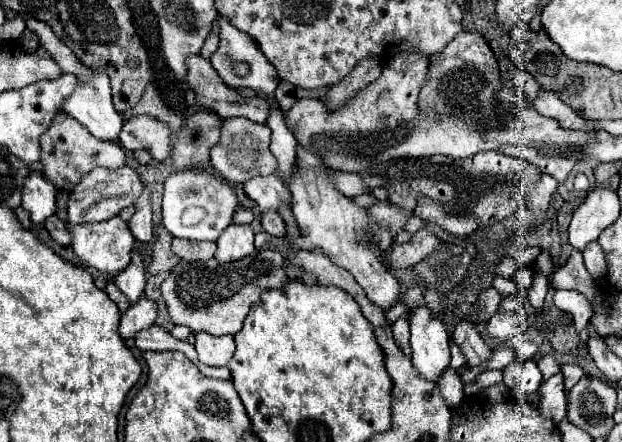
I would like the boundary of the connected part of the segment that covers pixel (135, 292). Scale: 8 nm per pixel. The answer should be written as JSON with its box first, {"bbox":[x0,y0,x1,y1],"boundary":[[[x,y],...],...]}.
{"bbox":[114,250,146,302],"boundary":[[[132,250],[132,264],[126,270],[122,270],[118,276],[114,276],[114,282],[128,296],[130,302],[138,300],[144,294],[146,276],[144,276],[144,264],[138,250]]]}

